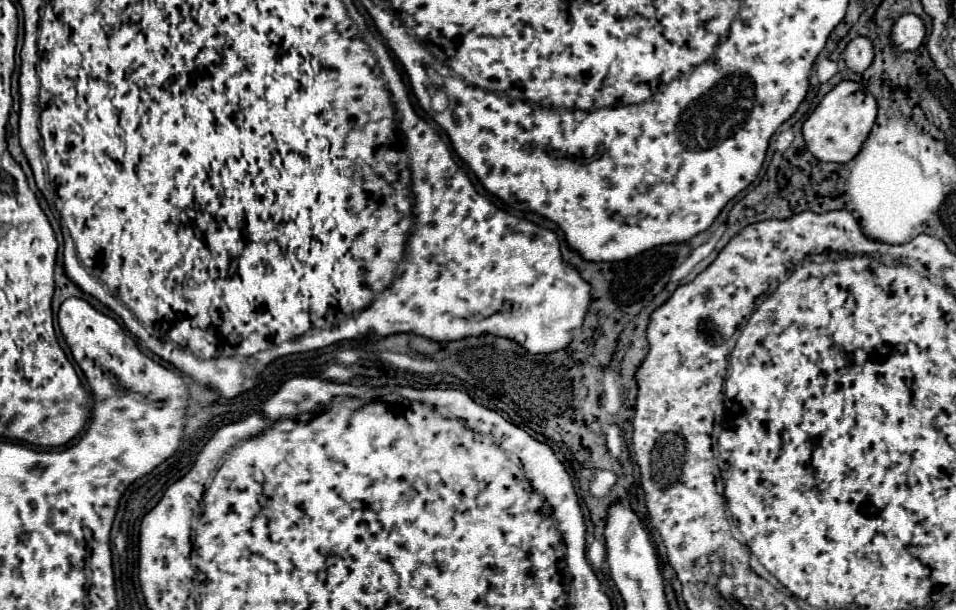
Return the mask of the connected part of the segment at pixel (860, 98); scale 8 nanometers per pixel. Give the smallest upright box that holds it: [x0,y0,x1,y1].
[803,81,877,163]

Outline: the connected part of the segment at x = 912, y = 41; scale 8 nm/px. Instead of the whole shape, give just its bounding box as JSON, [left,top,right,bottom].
[891,15,925,51]

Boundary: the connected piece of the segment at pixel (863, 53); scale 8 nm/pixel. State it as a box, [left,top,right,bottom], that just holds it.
[841,37,873,73]

